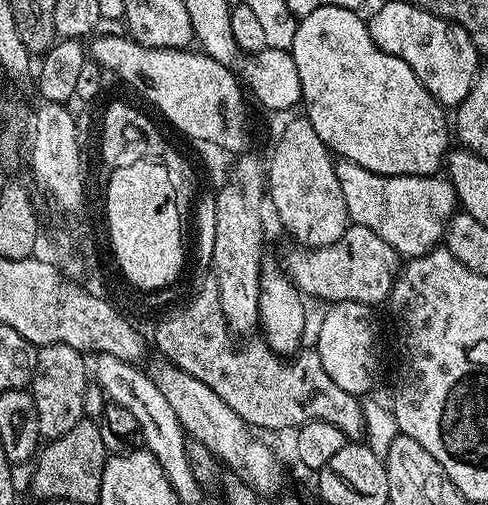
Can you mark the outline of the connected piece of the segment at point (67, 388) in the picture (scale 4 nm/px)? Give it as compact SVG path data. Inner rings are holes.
M62 343L47 345L38 350L31 394L39 417L42 440L58 439L75 429L75 425L85 415L85 390L90 385L91 371L82 352Z

